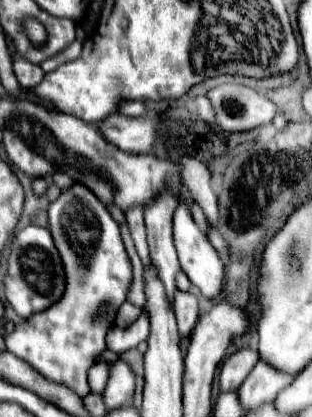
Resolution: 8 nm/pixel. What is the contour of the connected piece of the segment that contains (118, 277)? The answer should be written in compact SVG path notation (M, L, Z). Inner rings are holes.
M73 183L69 189L61 191L59 199L49 205L49 229L67 275L65 295L49 309L15 325L15 331L5 337L5 345L13 355L33 365L47 379L63 383L83 397L89 393L87 369L105 349L107 329L113 325L115 313L125 301L133 279L131 259L125 251L117 221L95 193L81 183ZM103 303L111 303L113 313L103 321L95 321L95 313Z

